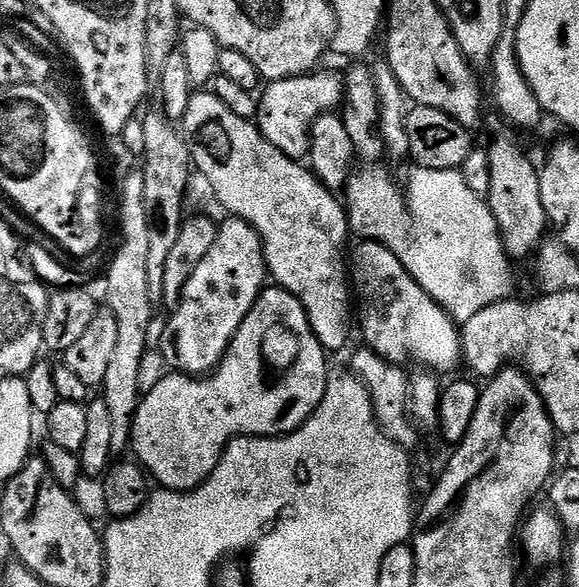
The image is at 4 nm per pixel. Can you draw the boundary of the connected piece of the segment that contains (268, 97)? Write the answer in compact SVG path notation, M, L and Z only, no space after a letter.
M312 70L302 76L270 81L262 89L257 100L257 127L259 133L270 144L277 146L281 154L300 162L308 159L307 147L311 137L313 122L323 112L340 107L343 99L343 77L337 71L319 72Z

